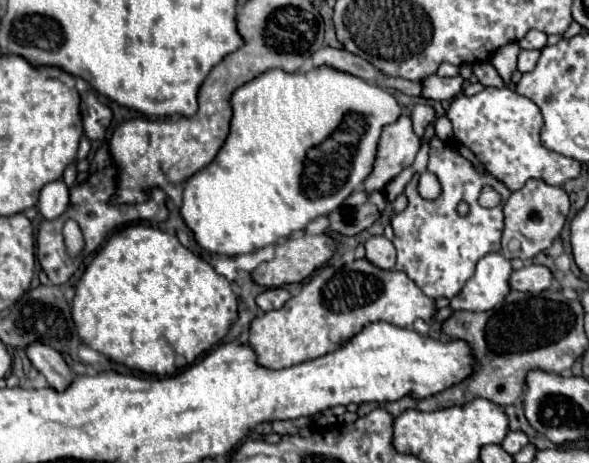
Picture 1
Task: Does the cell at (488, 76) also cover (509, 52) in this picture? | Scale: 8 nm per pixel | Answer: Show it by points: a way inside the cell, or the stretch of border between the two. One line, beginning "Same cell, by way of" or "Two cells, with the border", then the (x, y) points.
Two cells, with the border (490, 61), (492, 62), (492, 65), (494, 65), (494, 67), (496, 68), (496, 71), (498, 71), (499, 76), (502, 77), (502, 79), (508, 85)

